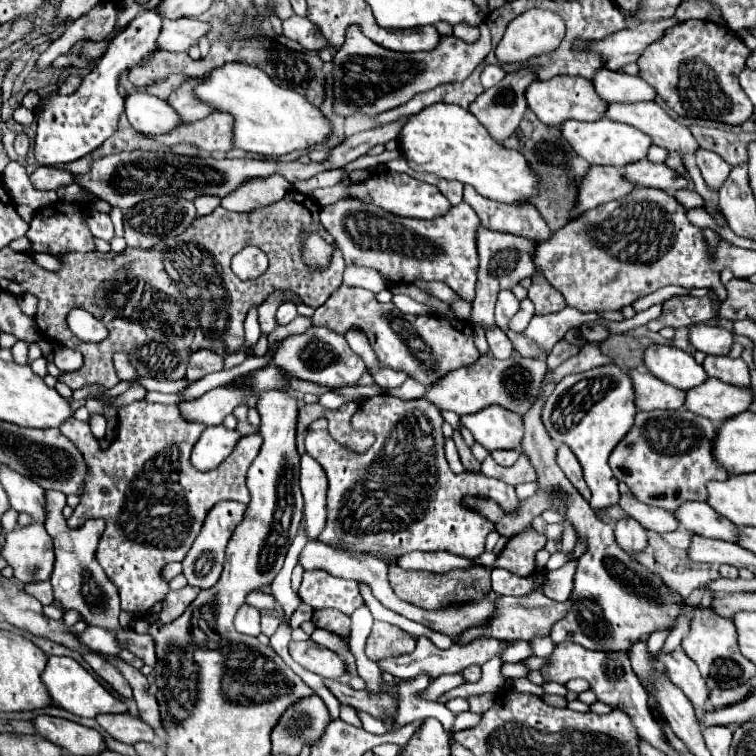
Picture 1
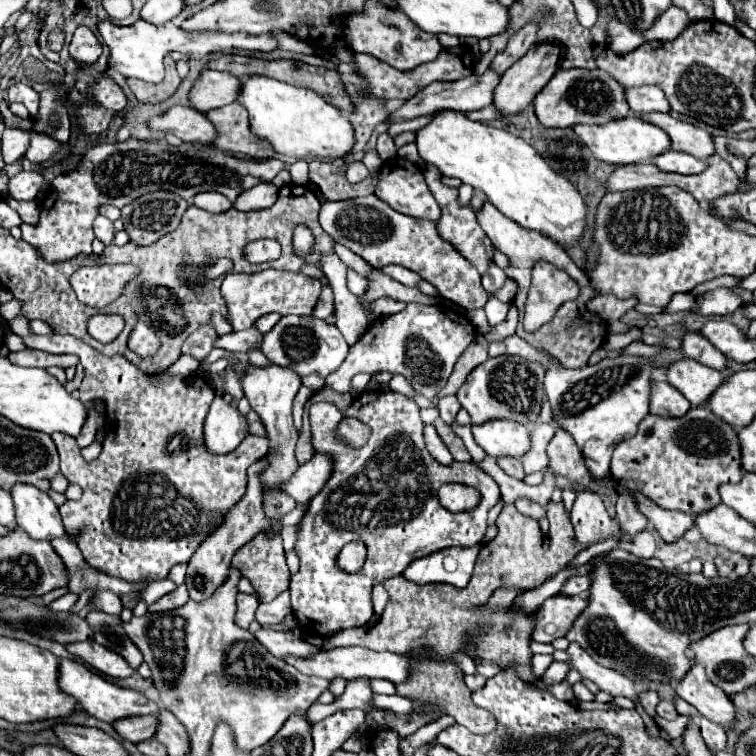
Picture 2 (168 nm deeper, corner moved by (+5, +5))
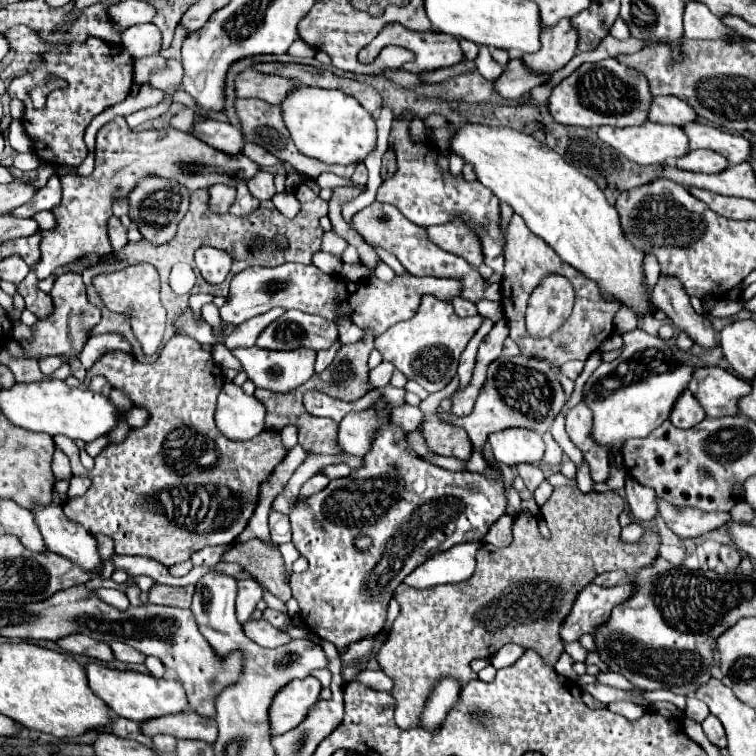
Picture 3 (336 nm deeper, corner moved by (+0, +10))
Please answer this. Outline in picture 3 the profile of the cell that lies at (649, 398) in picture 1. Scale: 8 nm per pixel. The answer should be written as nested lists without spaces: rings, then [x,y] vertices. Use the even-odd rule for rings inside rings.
[[[685,391],[679,397],[679,401],[675,403],[671,411],[671,423],[679,429],[691,429],[693,425],[701,423],[705,417],[707,417],[705,409],[699,405],[699,401],[689,391]]]

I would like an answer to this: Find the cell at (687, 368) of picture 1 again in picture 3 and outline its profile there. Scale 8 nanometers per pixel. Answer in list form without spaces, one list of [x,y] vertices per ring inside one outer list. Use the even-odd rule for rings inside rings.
[[[699,367],[693,373],[689,391],[705,407],[707,417],[725,417],[739,413],[737,403],[751,393],[751,383],[721,367]]]

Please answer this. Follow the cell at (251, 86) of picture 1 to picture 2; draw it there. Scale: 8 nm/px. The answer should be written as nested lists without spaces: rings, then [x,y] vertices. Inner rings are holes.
[[[252,74],[242,78],[236,102],[248,110],[252,134],[266,140],[278,154],[330,160],[346,154],[354,146],[352,124],[308,88],[288,86],[286,82]]]

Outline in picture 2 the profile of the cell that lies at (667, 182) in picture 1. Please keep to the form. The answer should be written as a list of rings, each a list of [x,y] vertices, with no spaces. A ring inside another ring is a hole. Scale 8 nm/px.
[[[668,150],[668,154],[658,154],[652,158],[654,166],[658,166],[664,172],[676,172],[676,174],[700,174],[700,170],[706,168],[704,160],[698,160],[690,154]]]

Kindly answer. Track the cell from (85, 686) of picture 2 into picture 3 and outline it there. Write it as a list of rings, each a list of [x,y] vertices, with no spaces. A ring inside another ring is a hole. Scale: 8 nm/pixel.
[[[91,663],[85,669],[87,669],[87,679],[89,679],[91,691],[95,695],[99,695],[115,711],[117,717],[125,717],[131,721],[149,721],[155,717],[189,711],[185,689],[177,679],[171,679],[171,677],[157,679],[149,673],[119,671],[119,669],[101,667],[97,663]]]

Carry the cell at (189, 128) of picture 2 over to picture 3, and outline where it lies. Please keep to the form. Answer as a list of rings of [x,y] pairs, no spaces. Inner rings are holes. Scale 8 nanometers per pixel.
[[[215,119],[197,123],[195,137],[205,141],[207,145],[211,145],[213,149],[227,153],[227,155],[239,155],[245,145],[243,133],[237,127],[233,127],[229,123],[215,121]]]

